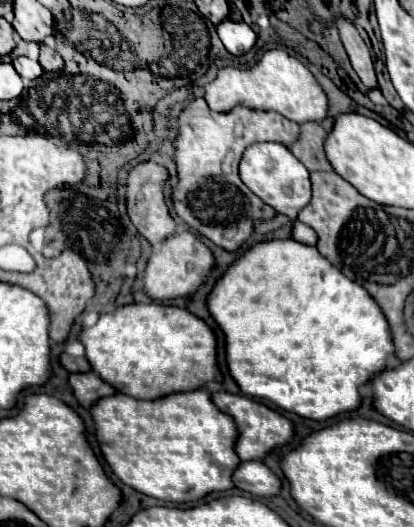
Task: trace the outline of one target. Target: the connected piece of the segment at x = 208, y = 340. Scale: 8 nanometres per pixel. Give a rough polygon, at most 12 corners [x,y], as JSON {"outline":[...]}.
{"outline":[[128,304],[82,328],[94,372],[156,400],[222,382],[192,312]]}

